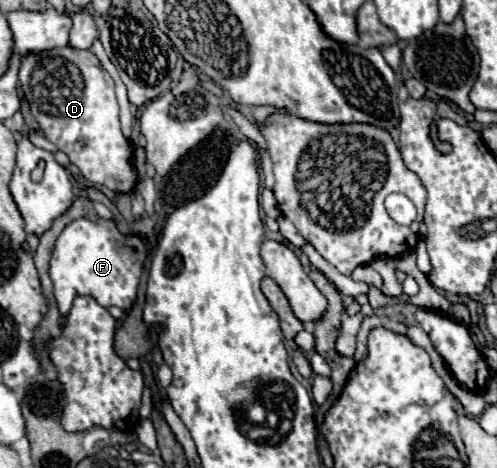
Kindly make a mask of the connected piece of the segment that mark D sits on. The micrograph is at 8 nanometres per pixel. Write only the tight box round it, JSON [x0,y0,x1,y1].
[19,45,137,193]

